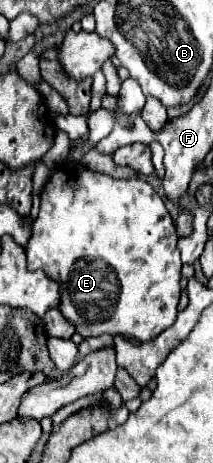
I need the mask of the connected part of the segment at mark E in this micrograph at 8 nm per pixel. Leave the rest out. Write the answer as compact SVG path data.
M75 164L73 168L61 170L61 180L65 176L65 182L61 182L59 186L53 186L49 192L49 202L41 202L41 210L37 220L33 222L33 234L27 246L27 266L31 270L43 270L49 276L53 276L53 280L59 282L61 286L61 304L59 310L61 314L75 326L75 330L83 336L99 336L99 334L111 334L111 336L129 336L135 338L139 342L147 342L153 336L157 336L159 332L163 332L165 328L169 328L173 324L173 320L177 318L177 304L179 304L179 296L181 296L181 288L179 288L179 280L181 280L181 258L179 258L179 250L177 250L177 232L175 232L175 224L173 218L169 216L163 200L159 198L159 194L141 178L125 178L125 180L115 180L111 176L99 174L99 172L91 172L89 168L85 168L83 164Z

